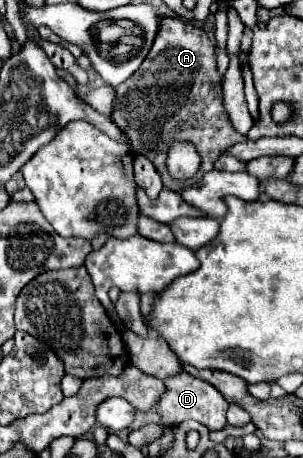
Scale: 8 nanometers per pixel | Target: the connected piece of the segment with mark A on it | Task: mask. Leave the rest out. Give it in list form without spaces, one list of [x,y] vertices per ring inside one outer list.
[[[162,18],[150,54],[126,82],[114,88],[114,92],[116,100],[110,118],[126,136],[132,152],[146,156],[154,164],[168,190],[184,190],[182,184],[168,176],[164,166],[166,152],[174,140],[192,140],[202,156],[196,180],[210,170],[222,150],[246,142],[246,136],[232,128],[222,102],[222,74],[216,66],[216,48],[212,40],[208,40],[208,34],[202,28],[180,18]]]

